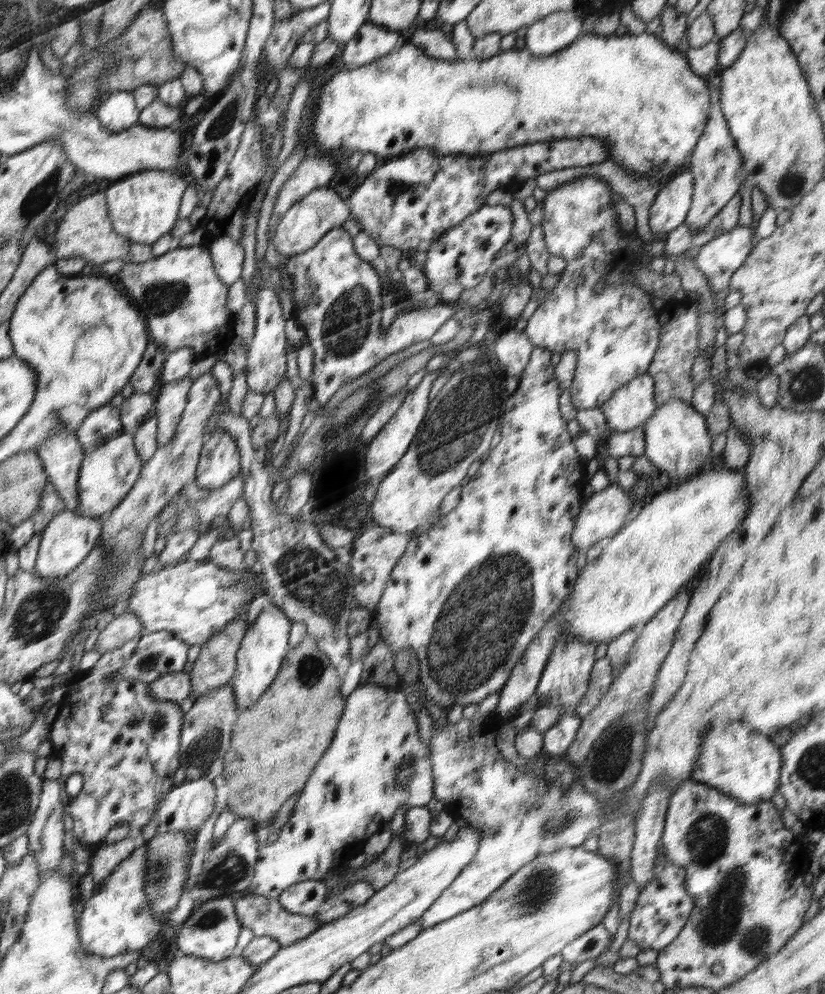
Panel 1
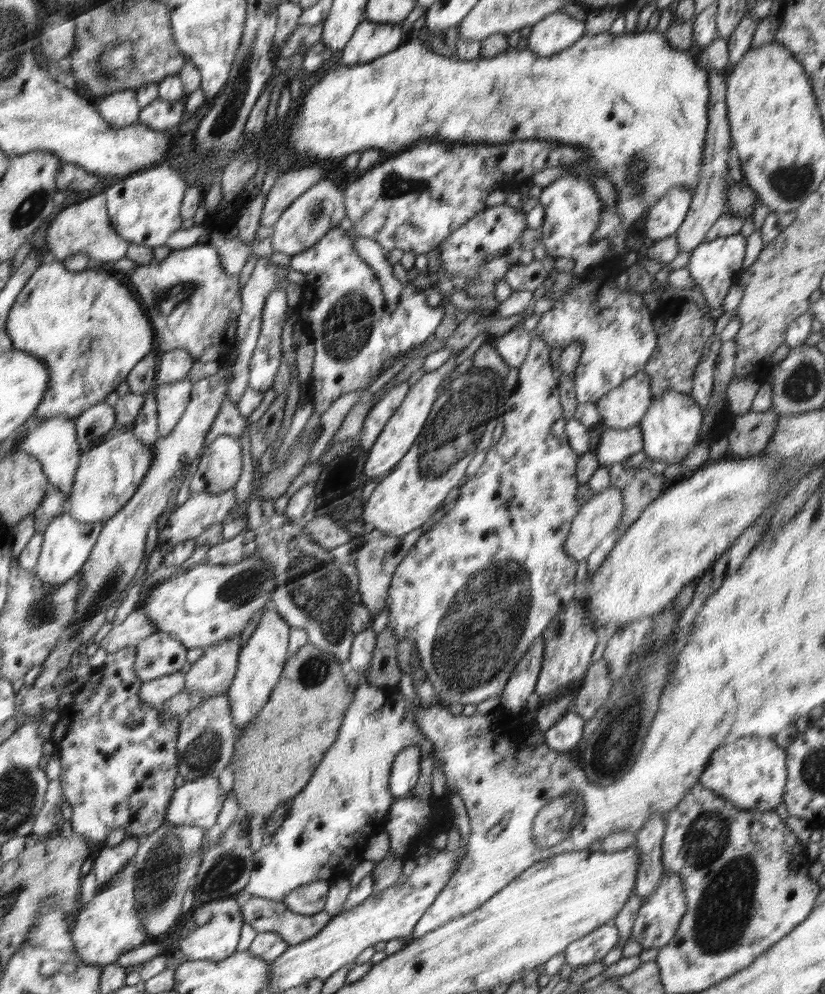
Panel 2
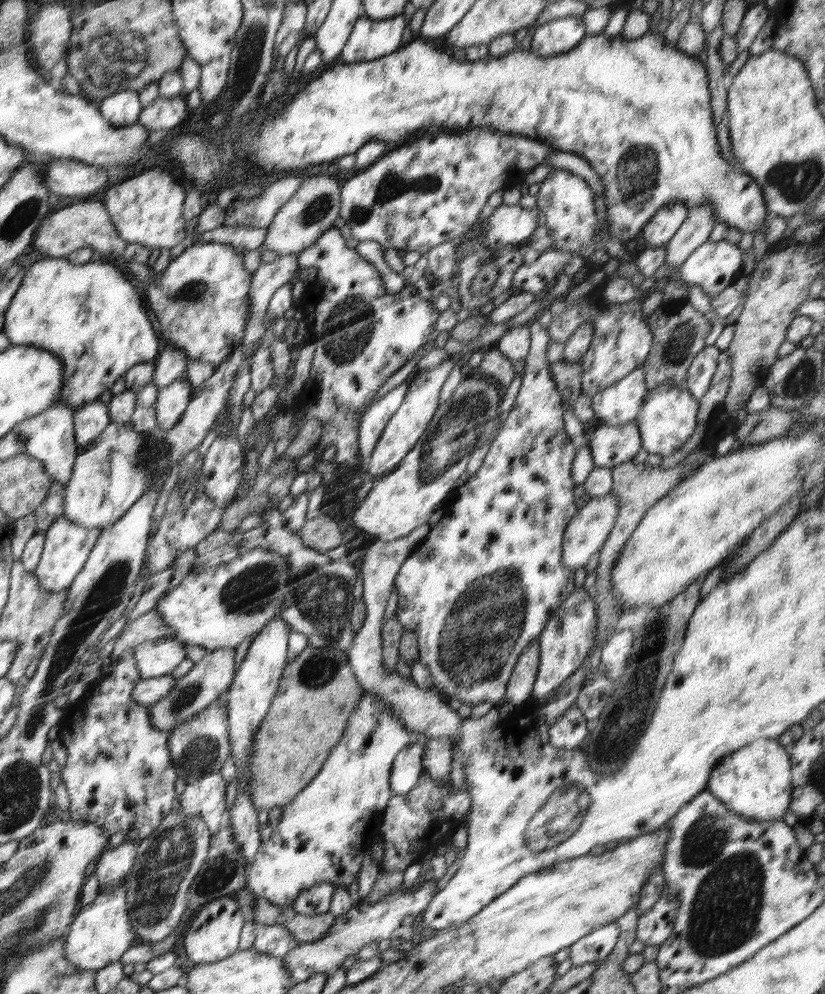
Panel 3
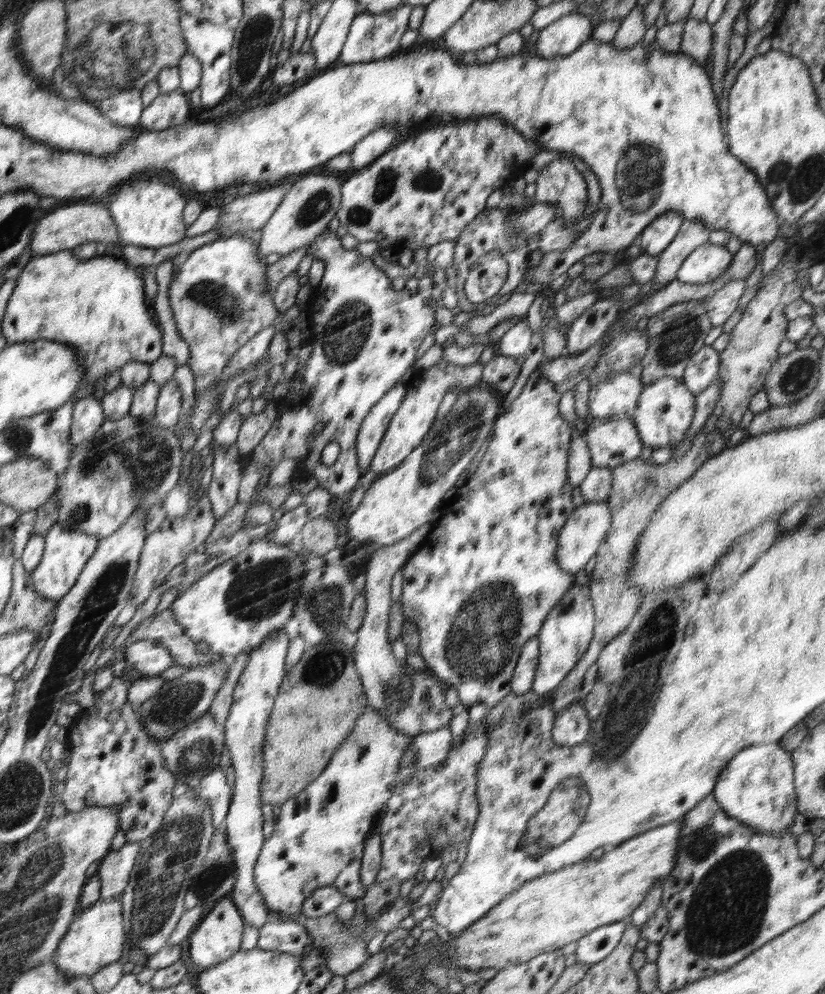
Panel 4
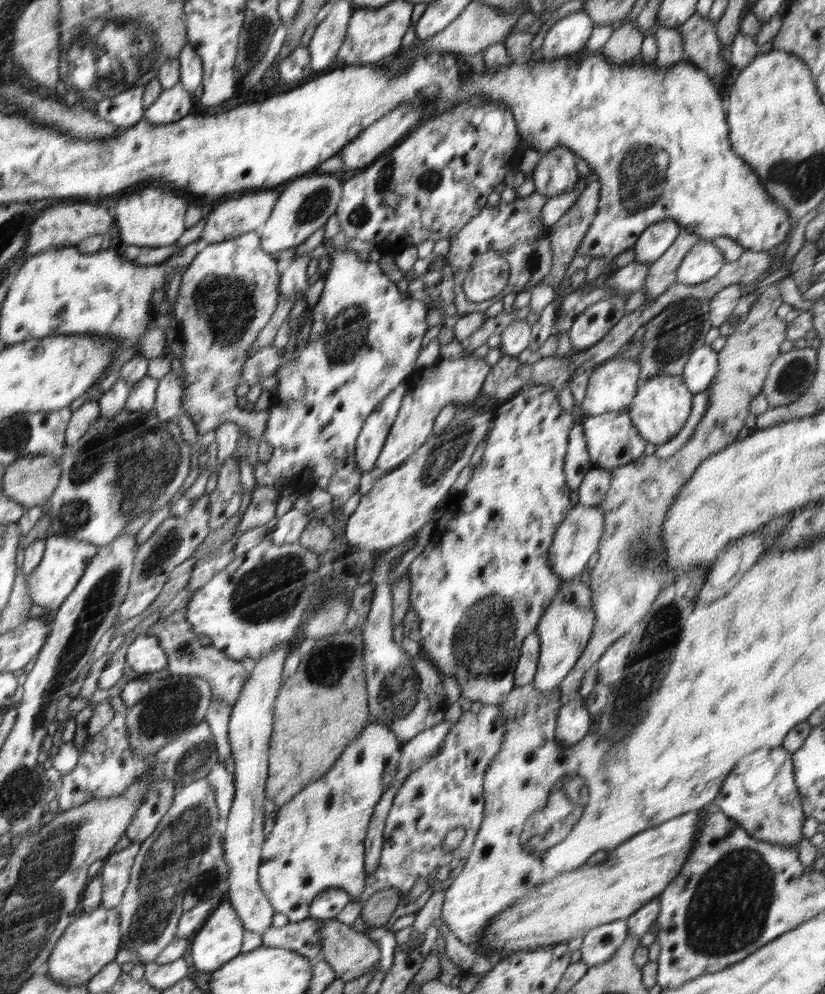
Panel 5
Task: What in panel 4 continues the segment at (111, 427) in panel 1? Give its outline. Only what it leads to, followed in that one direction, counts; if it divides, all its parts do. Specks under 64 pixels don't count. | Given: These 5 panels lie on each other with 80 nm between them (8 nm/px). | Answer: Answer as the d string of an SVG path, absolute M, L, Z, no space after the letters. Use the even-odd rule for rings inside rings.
M94 396L80 399L74 406L74 422L71 423L70 442L76 446L98 433L105 421L101 401Z

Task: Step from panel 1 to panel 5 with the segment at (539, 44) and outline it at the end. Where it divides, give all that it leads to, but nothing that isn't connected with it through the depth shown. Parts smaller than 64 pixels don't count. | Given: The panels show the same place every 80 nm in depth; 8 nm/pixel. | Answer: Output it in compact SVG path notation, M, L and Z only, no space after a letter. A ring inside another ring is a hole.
M583 10L558 19L542 40L544 60L551 62L578 52L588 42L594 26Z

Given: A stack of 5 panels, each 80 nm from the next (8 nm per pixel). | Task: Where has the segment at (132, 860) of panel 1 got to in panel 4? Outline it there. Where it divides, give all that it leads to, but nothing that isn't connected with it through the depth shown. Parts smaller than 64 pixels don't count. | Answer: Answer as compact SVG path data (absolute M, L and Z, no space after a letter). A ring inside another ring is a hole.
M100 898L82 911L54 955L55 964L60 971L72 978L91 977L107 964L118 961L126 944L122 916L121 898L112 900Z

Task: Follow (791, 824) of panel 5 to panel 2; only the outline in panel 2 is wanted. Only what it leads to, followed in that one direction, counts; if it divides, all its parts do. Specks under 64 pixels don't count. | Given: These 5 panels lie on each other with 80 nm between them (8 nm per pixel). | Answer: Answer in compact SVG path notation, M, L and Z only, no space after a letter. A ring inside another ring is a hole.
M742 737L719 746L707 767L701 772L699 784L712 790L738 810L772 812L784 802L786 794L786 751L773 738Z

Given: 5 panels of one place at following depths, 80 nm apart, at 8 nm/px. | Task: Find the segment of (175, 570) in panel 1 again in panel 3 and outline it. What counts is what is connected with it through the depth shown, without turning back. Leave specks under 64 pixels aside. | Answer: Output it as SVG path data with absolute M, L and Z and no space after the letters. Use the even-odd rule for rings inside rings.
M263 544L239 555L226 564L206 567L202 571L188 575L170 592L164 594L156 604L155 610L162 620L175 630L176 640L190 646L203 646L208 651L228 647L234 649L246 637L254 638L263 630L267 622L279 617L284 595L288 593L288 567L286 559Z

